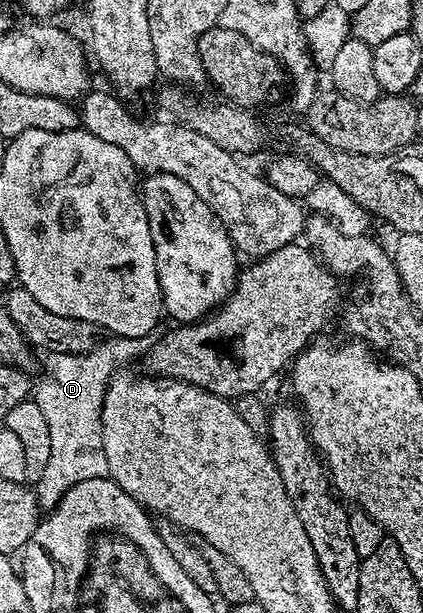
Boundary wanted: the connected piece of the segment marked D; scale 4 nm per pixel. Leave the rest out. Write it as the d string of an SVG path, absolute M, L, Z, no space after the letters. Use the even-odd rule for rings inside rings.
M161 330L138 337L109 336L84 354L51 353L46 359L48 373L34 389L34 400L51 432L51 458L40 479L34 483L41 510L52 511L76 483L109 476L104 452L102 413L104 395L114 376L130 357L143 358L162 338Z

